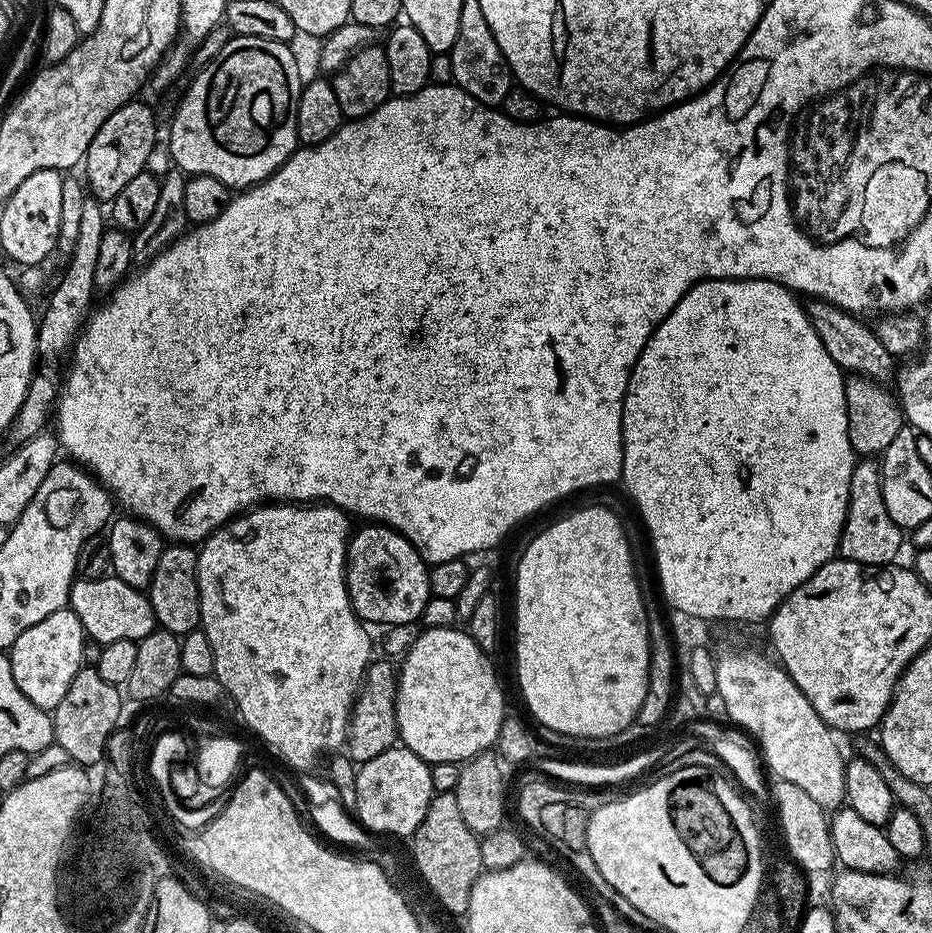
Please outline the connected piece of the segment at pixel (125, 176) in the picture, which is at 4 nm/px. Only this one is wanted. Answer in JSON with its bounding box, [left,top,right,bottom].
[82,98,156,202]

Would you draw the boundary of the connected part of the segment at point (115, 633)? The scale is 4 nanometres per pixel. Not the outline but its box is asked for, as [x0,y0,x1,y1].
[68,574,158,646]

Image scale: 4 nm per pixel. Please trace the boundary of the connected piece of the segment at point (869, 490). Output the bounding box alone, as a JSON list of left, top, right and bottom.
[839,458,905,566]

